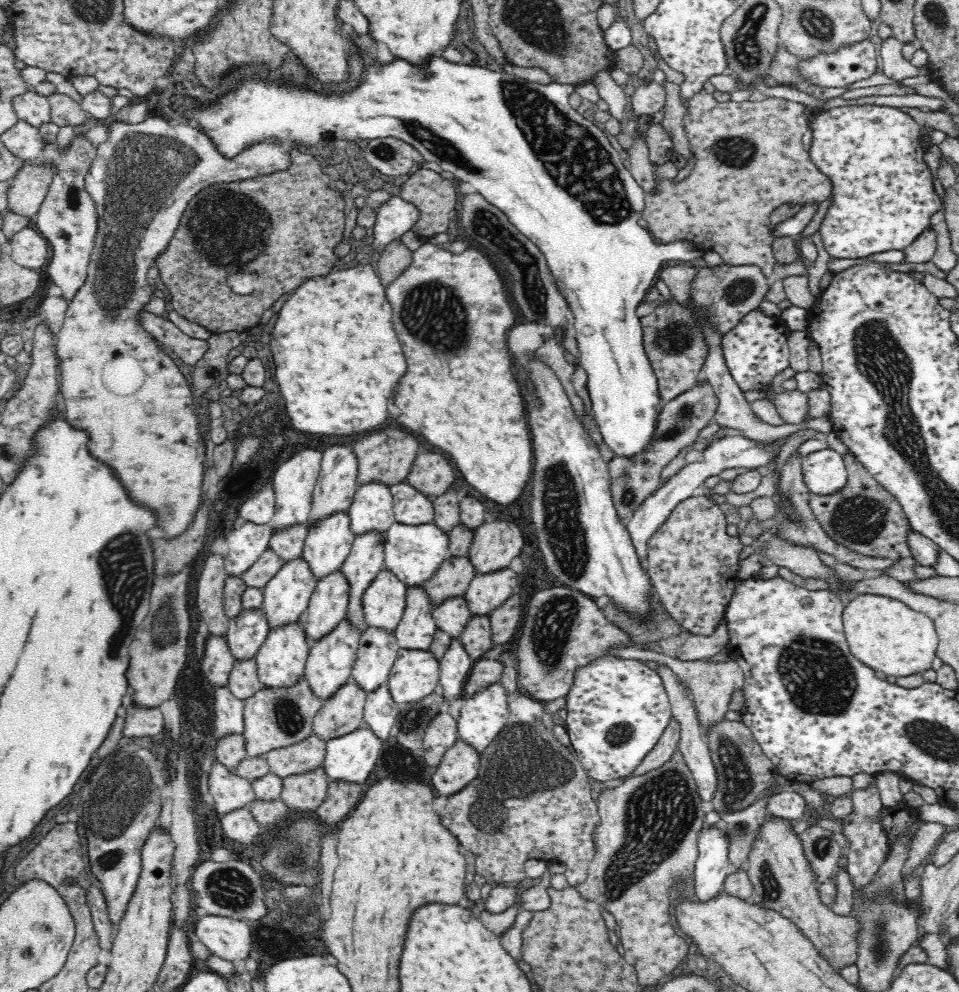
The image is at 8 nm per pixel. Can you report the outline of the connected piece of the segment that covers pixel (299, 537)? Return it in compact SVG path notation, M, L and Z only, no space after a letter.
M292 524L292 527L276 528L269 541L269 548L282 559L290 561L303 556L307 528L305 524Z

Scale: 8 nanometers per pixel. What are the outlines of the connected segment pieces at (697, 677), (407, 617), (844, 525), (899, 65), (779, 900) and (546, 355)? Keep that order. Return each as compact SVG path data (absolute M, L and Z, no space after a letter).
M624 646L620 650L614 650L612 654L620 658L656 662L658 665L666 666L680 680L684 680L693 695L694 709L696 709L696 717L698 717L698 723L702 727L703 736L708 736L714 730L714 726L718 726L720 722L725 720L724 716L729 710L728 704L732 700L732 692L743 689L744 674L740 665L734 660L718 663L710 663L708 660L703 659L682 661L667 656L664 652L640 649L636 646Z
M424 585L407 588L407 606L394 630L399 648L429 650L438 629L433 610L434 605Z
M850 452L842 454L846 465L846 484L834 494L816 494L808 490L808 505L824 532L838 545L865 556L899 561L912 556L908 545L911 528L899 500L864 468Z
M893 34L886 39L882 39L880 56L884 65L883 73L894 81L928 74L928 64L918 68L913 66L911 62L904 60L901 45Z
M772 818L762 824L749 852L747 873L753 884L751 900L764 909L774 909L796 924L832 968L840 971L855 964L858 958L856 932L860 929L858 919L856 916L840 916L820 900L812 867L804 857L802 841L792 834L788 820Z
M560 330L556 332L556 338L546 342L543 346L536 351L536 359L541 359L553 372L555 376L559 379L565 392L569 396L571 401L571 406L576 412L578 417L582 416L582 408L584 408L584 403L582 403L582 398L578 396L578 393L574 390L574 385L572 385L572 374L574 374L574 368L572 364L568 364L564 360L564 350L560 348L560 340L562 340L562 334Z

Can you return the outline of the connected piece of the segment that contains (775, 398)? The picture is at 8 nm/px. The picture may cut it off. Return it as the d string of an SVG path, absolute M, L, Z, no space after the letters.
M767 389L765 397L773 402L783 424L798 424L806 418L808 397L805 392L798 389L772 392Z

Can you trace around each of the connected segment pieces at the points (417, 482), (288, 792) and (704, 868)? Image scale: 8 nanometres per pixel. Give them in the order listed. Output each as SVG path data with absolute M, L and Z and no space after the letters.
M419 452L407 480L417 491L432 498L444 494L454 482L454 468L439 452Z
M322 764L318 768L312 768L310 772L286 776L283 779L280 798L289 806L292 813L312 812L326 798L329 784Z
M720 827L703 828L698 837L692 883L696 897L708 901L718 896L728 875L734 872L728 861L728 836Z

